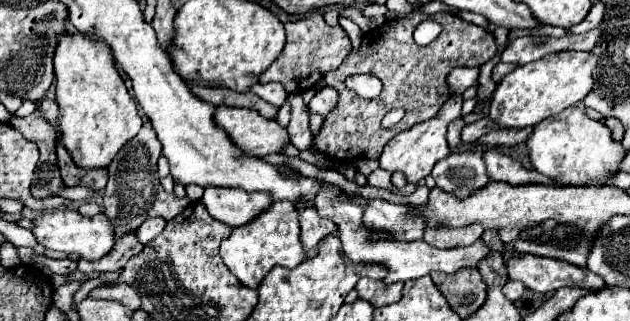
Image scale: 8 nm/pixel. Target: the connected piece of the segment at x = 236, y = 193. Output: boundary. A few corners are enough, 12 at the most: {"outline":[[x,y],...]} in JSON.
{"outline":[[207,186],[201,200],[231,228],[249,224],[271,194]]}

